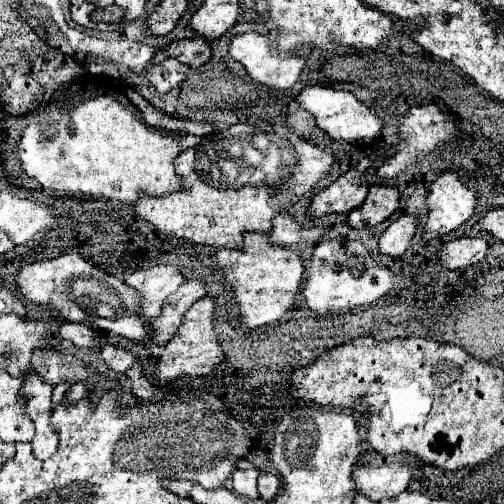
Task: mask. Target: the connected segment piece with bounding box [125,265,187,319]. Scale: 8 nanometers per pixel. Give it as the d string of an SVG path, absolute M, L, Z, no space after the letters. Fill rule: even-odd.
M155 265L151 269L139 269L125 279L127 285L141 291L145 297L145 305L141 305L141 315L145 319L153 319L163 311L163 303L169 295L173 295L183 283L185 275L171 265Z

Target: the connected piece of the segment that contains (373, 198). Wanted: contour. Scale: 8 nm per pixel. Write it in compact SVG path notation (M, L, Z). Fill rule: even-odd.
M371 185L365 203L359 207L361 219L367 225L385 221L399 207L399 191L389 185Z

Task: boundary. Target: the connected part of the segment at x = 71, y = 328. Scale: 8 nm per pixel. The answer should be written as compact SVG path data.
M61 323L59 335L61 339L67 339L77 347L87 347L87 349L97 347L97 333L81 323Z

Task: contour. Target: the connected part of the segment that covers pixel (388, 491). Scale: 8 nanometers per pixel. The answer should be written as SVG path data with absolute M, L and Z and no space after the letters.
M399 461L383 463L381 467L361 465L353 471L353 481L359 493L369 497L371 501L381 501L395 497L409 487L411 467Z

